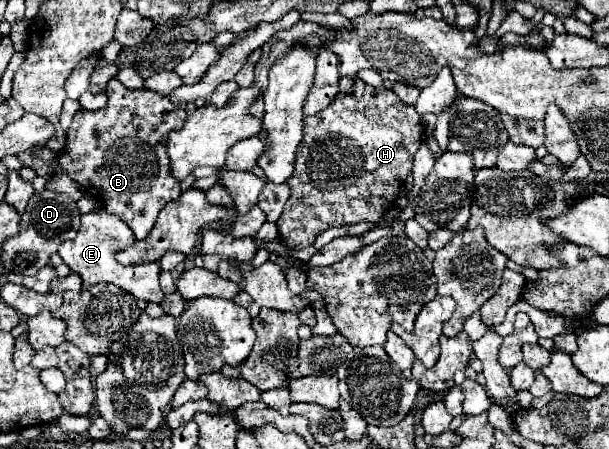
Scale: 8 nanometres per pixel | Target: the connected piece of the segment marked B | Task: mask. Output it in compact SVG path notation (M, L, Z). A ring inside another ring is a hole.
M112 88L108 90L108 104L106 108L100 108L96 112L82 110L76 112L72 118L72 126L68 128L68 142L58 152L58 166L60 172L68 174L74 182L78 182L84 190L88 190L88 196L100 200L104 204L104 210L122 218L134 236L142 240L150 228L156 222L158 212L168 204L170 200L180 196L180 182L170 180L170 166L166 160L166 148L162 140L166 140L166 132L182 128L186 120L186 106L174 108L166 96L150 90L128 90L128 88Z

